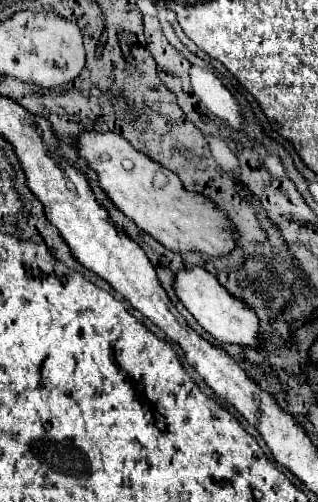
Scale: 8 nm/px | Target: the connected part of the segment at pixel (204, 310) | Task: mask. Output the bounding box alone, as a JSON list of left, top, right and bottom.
[174,266,260,346]

